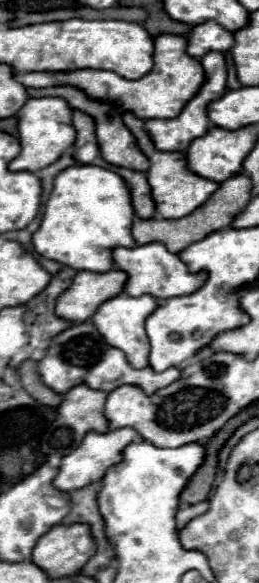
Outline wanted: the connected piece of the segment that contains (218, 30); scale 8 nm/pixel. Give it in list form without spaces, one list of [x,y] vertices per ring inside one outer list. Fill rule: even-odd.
[[[215,20],[193,26],[187,36],[187,54],[195,58],[201,58],[211,50],[227,52],[227,48],[231,48],[231,32],[215,24]]]

